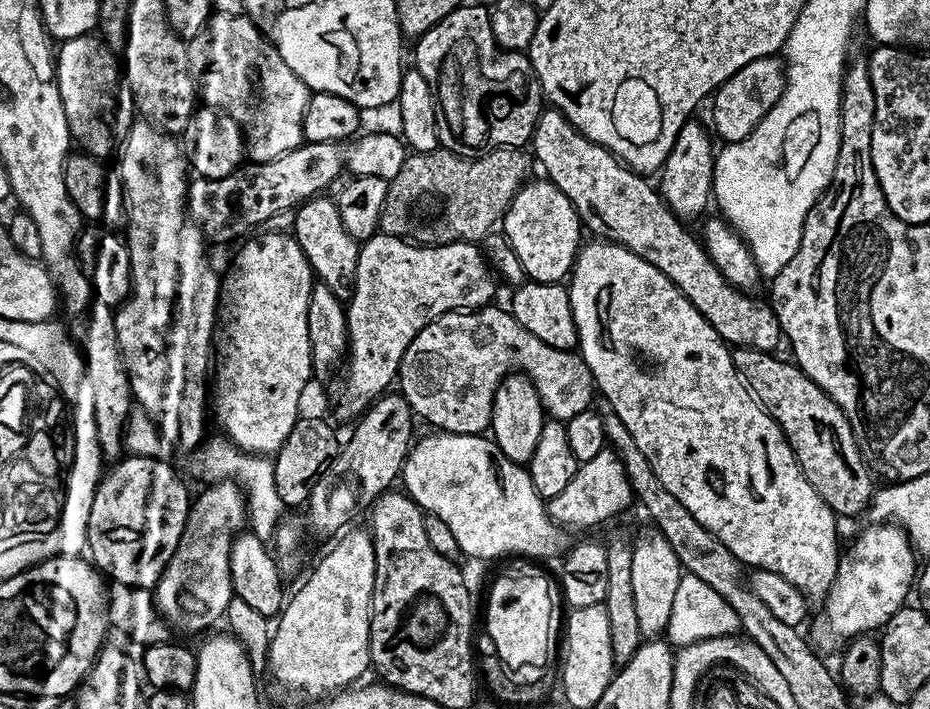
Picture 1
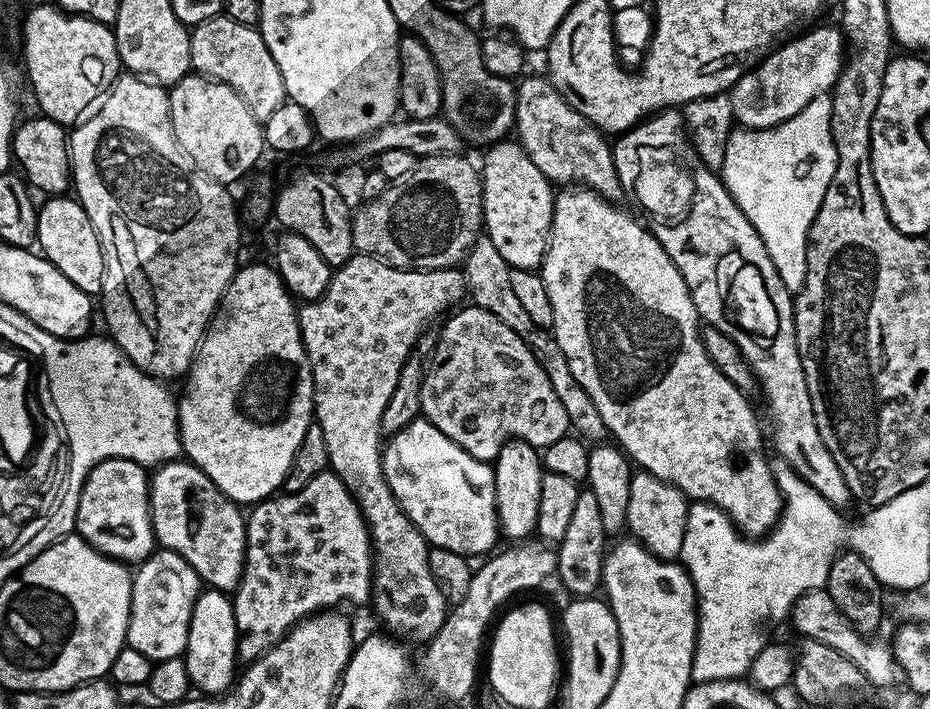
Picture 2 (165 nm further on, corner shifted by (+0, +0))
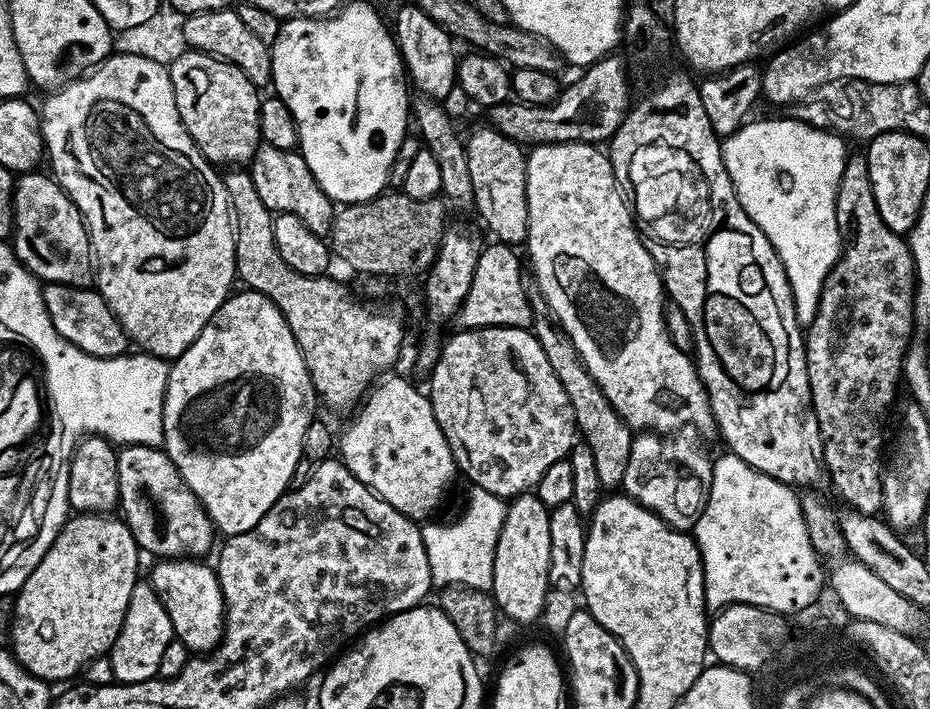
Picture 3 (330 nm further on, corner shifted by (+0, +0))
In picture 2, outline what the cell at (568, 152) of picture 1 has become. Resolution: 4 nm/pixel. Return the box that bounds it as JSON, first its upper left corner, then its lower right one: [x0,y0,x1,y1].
[514,75,626,202]

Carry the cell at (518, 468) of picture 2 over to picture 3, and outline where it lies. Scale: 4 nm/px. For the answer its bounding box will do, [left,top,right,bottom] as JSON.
[490,494,550,624]

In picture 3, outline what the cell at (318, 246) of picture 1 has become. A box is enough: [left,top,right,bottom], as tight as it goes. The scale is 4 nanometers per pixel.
[250,143,337,238]

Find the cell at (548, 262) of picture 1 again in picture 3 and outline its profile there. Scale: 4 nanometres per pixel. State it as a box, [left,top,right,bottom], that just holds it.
[464,126,528,246]

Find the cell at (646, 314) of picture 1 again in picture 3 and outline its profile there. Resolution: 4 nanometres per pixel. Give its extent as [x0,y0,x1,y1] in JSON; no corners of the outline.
[526,144,718,437]

